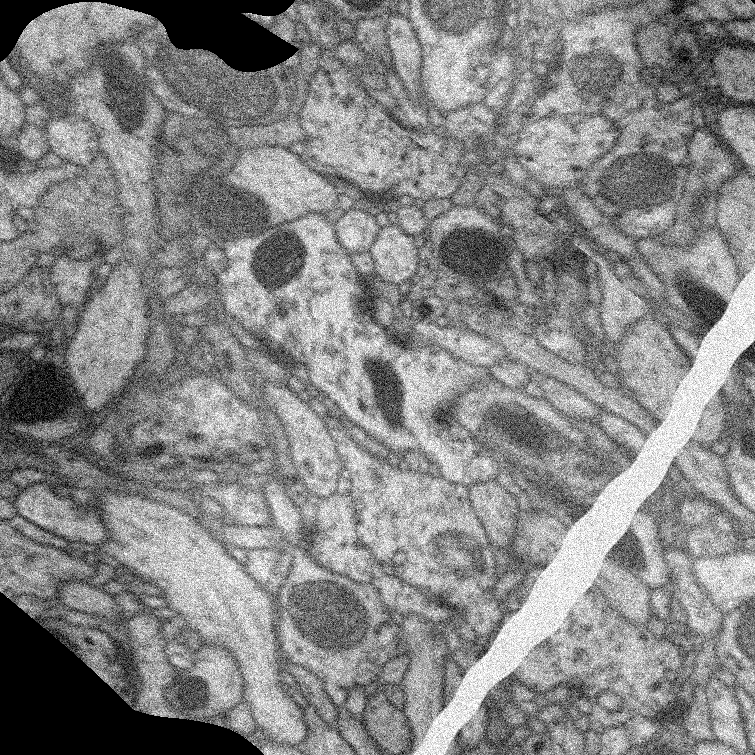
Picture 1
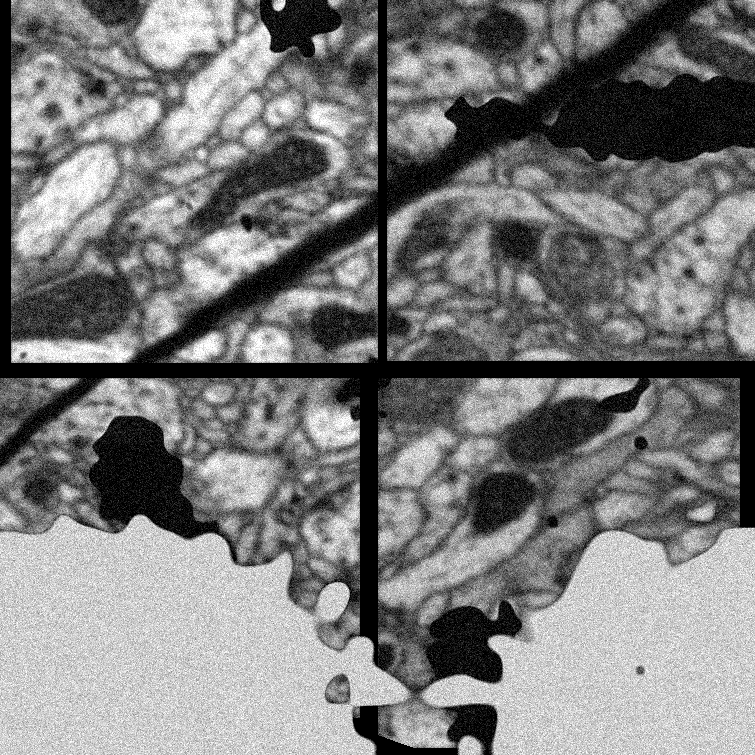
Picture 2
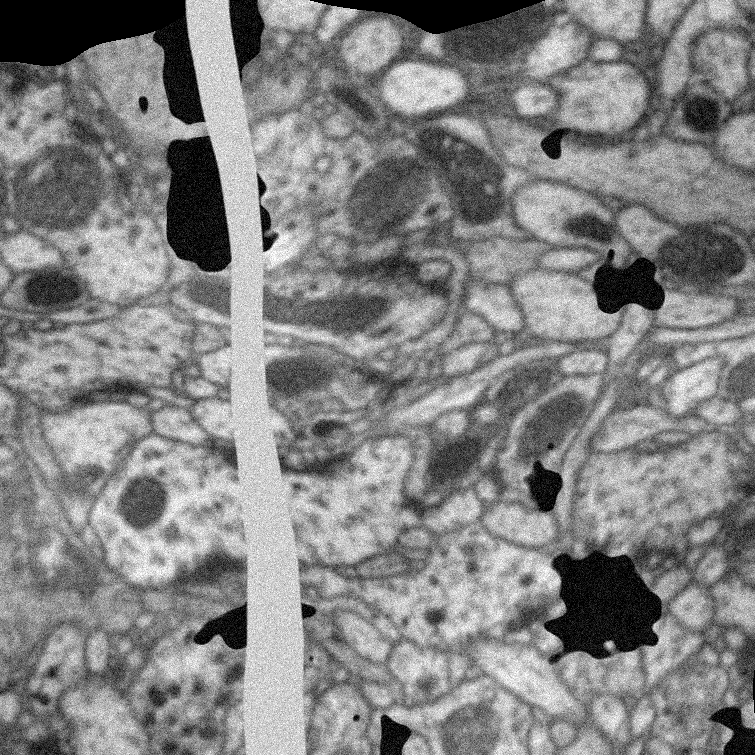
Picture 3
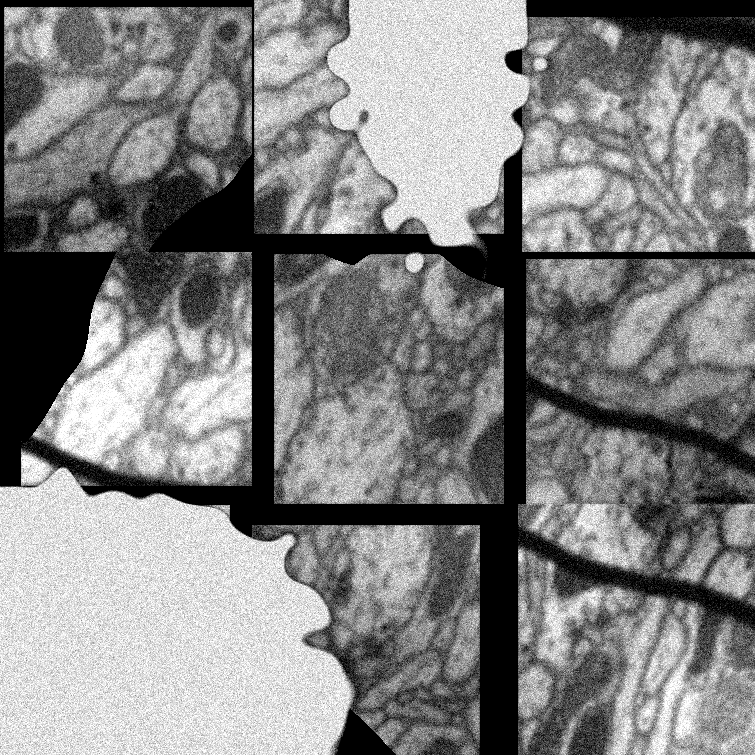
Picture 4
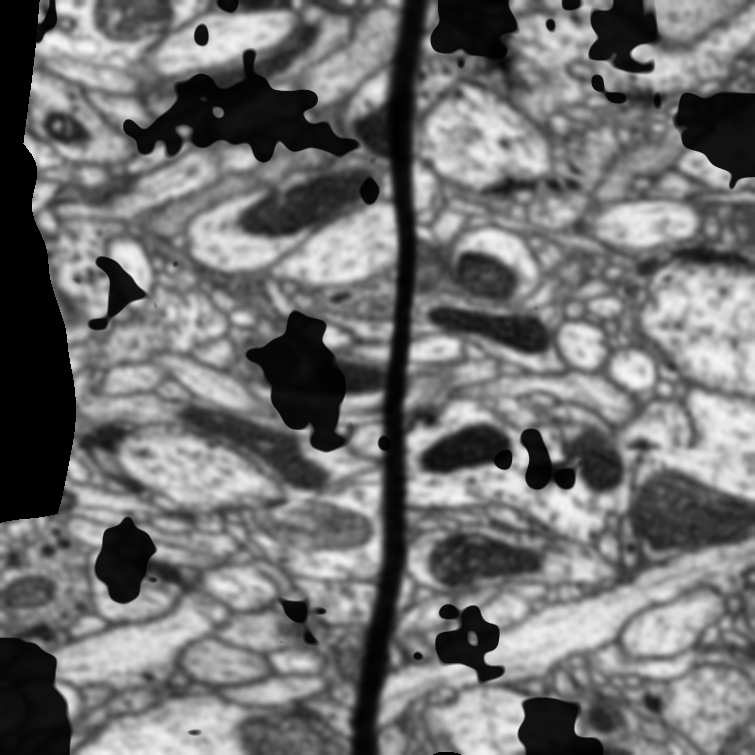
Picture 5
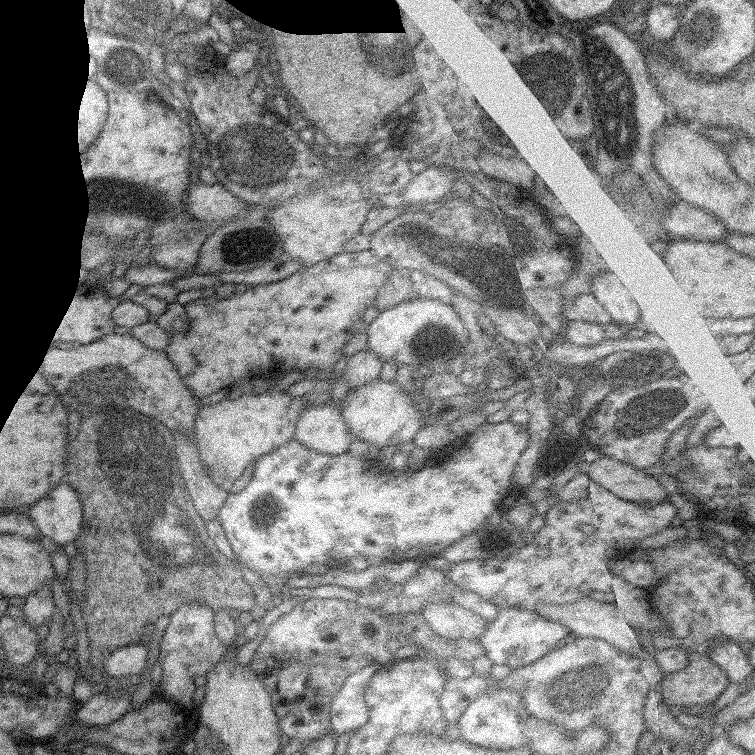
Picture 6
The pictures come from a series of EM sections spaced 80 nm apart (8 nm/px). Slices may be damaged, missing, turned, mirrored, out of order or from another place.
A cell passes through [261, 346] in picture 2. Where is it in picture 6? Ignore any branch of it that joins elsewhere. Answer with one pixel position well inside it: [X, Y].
[377, 412]

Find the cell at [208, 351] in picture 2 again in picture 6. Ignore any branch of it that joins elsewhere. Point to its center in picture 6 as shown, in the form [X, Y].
[320, 428]

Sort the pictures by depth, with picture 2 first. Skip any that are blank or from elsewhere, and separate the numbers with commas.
2, 5, 4, 1, 3, 6

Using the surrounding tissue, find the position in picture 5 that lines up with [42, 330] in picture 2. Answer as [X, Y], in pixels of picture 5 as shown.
[719, 502]

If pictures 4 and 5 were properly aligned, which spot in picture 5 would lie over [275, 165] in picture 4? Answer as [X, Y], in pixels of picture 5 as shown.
[573, 574]

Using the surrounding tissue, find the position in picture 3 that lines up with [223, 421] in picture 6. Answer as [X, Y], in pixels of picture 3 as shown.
[83, 424]

